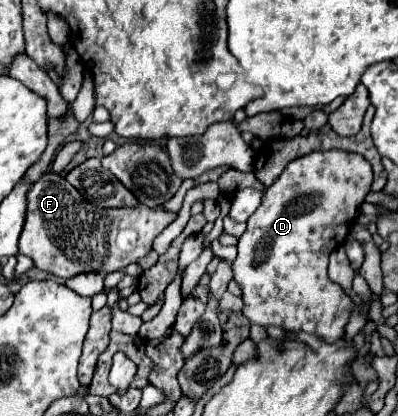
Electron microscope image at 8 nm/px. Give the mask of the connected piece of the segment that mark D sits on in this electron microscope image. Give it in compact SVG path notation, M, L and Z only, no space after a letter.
M316 151L294 159L282 171L274 185L264 189L262 203L248 219L248 229L238 239L238 255L232 263L234 281L242 289L242 313L252 325L280 327L286 333L304 331L322 337L326 343L342 339L344 327L354 311L352 297L334 281L330 281L326 267L332 249L344 243L354 215L372 185L372 165L360 153L348 151Z

